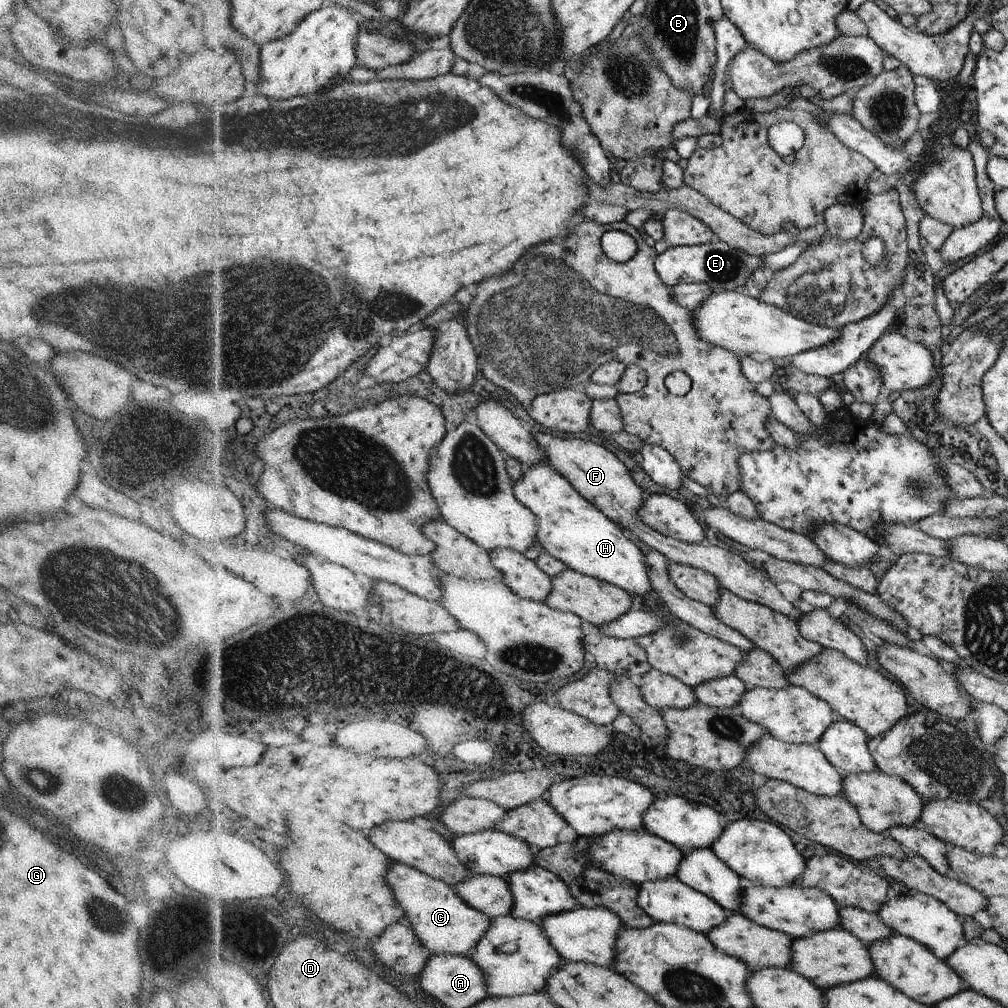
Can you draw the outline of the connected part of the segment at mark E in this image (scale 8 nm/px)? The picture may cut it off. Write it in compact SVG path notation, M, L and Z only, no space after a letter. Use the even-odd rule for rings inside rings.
M714 239L702 245L669 246L658 254L655 269L660 280L669 287L680 283L700 283L711 285L713 291L742 292L752 273L758 268L765 268L766 259L764 256L746 254L740 248L732 248L726 242Z

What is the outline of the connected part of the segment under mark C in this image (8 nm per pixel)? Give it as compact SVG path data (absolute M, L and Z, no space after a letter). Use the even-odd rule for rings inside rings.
M392 862L392 868L388 870L388 884L396 892L400 906L407 910L404 922L414 928L422 944L434 955L469 956L493 922L491 917L472 908L447 881L438 880L404 862Z

